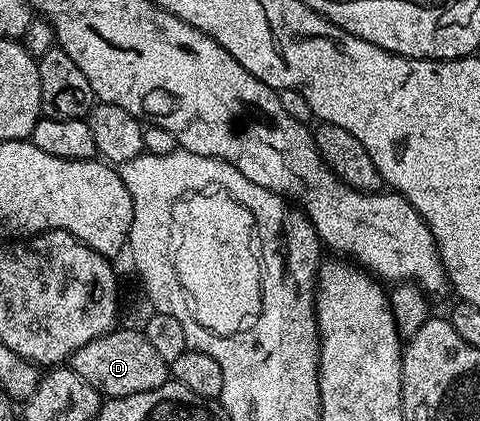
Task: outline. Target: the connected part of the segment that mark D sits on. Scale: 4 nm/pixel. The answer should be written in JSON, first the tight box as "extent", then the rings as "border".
{"extent":[68,328,168,399],"border":[[[115,328],[109,334],[102,334],[96,340],[84,344],[68,359],[69,369],[80,376],[80,380],[88,380],[92,388],[96,388],[103,399],[123,398],[136,392],[148,392],[152,388],[160,388],[168,381],[168,364],[148,344],[145,333],[138,330],[122,330]]]}

